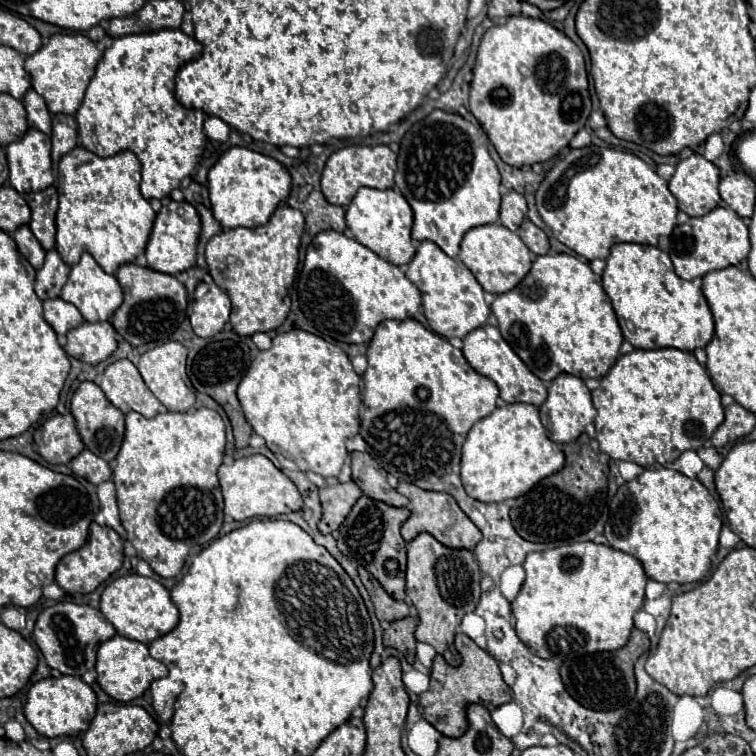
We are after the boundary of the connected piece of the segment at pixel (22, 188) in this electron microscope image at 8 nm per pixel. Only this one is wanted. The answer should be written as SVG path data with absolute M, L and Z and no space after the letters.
M35 128L7 146L9 184L19 194L45 190L53 182L51 138Z

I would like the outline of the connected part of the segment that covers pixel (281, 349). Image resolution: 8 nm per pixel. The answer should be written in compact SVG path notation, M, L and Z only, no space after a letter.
M291 330L277 334L273 338L273 346L257 354L237 388L237 398L247 422L253 426L255 434L265 438L265 444L273 454L281 454L295 462L301 472L337 478L349 456L345 442L359 434L359 380L361 378L353 370L349 356L338 345L325 342L323 338L305 330Z

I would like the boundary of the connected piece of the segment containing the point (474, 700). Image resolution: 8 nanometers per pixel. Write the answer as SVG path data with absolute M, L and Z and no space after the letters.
M457 634L455 636L455 648L461 654L463 662L461 666L453 668L445 662L443 656L435 656L433 668L431 668L431 688L419 696L421 704L425 706L423 718L435 726L443 736L459 738L469 728L467 722L467 706L469 704L483 704L487 710L495 710L501 704L507 704L511 700L511 688L505 684L503 674L499 670L499 662L481 650L469 636Z

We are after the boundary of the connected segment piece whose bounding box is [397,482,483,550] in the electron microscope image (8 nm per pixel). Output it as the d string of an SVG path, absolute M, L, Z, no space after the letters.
M399 482L397 486L397 492L407 496L409 498L409 510L411 510L411 516L409 520L403 524L401 528L401 536L411 542L415 536L419 536L421 532L427 532L431 534L433 538L437 538L443 546L447 548L465 548L465 550L475 550L475 546L481 542L483 534L481 530L467 518L467 514L463 514L463 510L459 510L457 502L449 496L449 494L443 494L443 492L429 492L429 490L423 490L415 484L407 484L407 482Z

